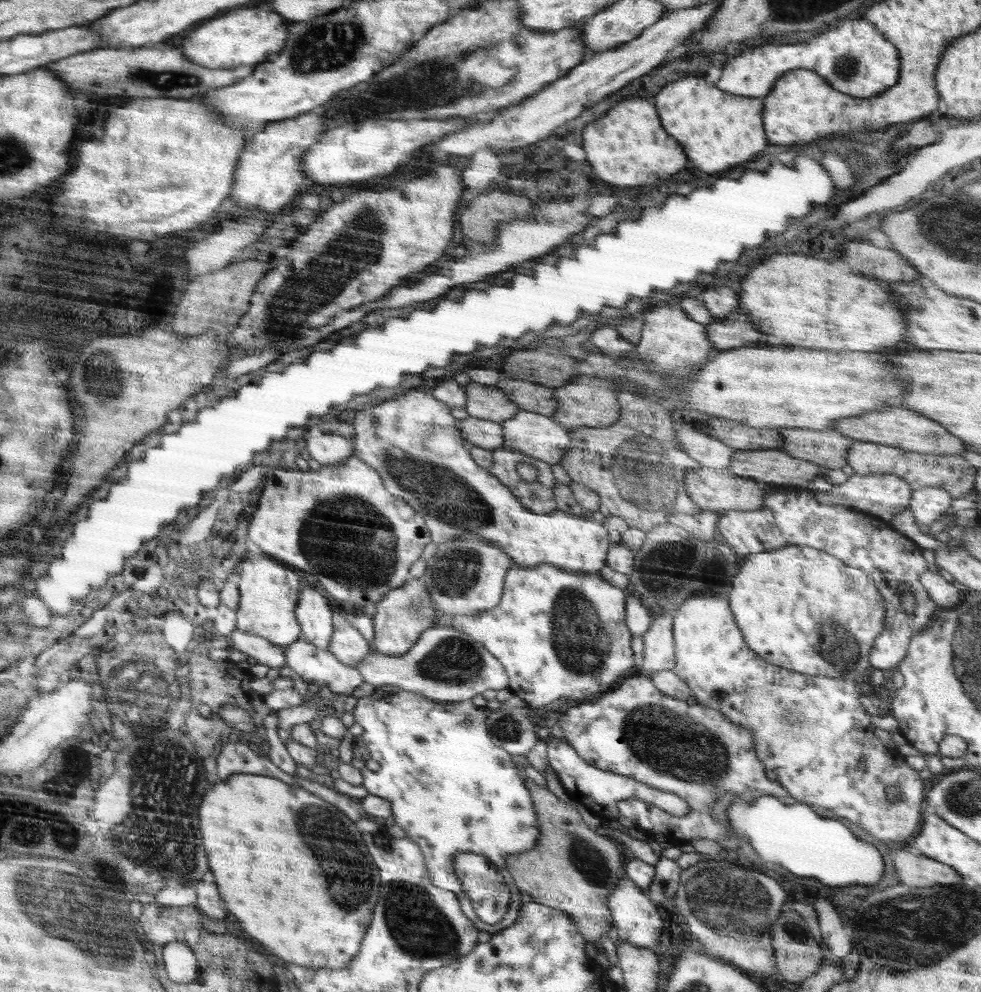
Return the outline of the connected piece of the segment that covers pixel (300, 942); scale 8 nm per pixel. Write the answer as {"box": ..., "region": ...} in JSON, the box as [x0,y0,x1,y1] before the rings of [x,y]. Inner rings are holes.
{"box":[200,774,380,969],"region":[[[230,774],[224,781],[217,781],[204,794],[202,804],[200,804],[200,832],[202,832],[203,847],[208,854],[209,870],[216,876],[216,884],[220,890],[222,900],[226,902],[228,910],[240,920],[242,928],[260,940],[264,946],[268,946],[272,952],[269,955],[274,958],[280,957],[286,963],[300,966],[320,967],[328,969],[338,969],[348,966],[348,962],[360,952],[362,938],[368,930],[368,924],[372,920],[372,910],[378,900],[378,890],[380,890],[380,878],[378,878],[378,868],[374,866],[366,843],[362,839],[362,832],[358,830],[352,822],[337,806],[326,802],[323,798],[310,794],[302,787],[292,786],[274,778],[258,774]]]}

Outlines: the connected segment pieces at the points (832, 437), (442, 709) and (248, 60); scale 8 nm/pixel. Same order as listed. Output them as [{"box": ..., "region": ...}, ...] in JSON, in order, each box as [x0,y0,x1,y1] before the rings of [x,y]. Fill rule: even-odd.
[{"box":[778,427,855,470],"region":[[[779,427],[778,431],[784,435],[784,444],[780,446],[780,450],[829,470],[846,466],[846,454],[855,441],[832,428],[812,430]]]},{"box":[349,685,538,935],"region":[[[387,685],[377,688],[371,695],[359,698],[353,715],[356,724],[364,728],[364,733],[354,741],[354,754],[349,764],[358,768],[363,776],[362,786],[369,794],[388,800],[392,808],[392,818],[410,840],[418,844],[426,868],[430,872],[432,884],[438,888],[456,893],[461,909],[476,928],[490,935],[496,934],[516,922],[522,908],[519,888],[508,875],[506,858],[510,854],[522,854],[532,850],[538,836],[536,809],[528,787],[524,785],[525,775],[517,758],[496,746],[488,734],[486,726],[486,706],[476,706],[472,701],[432,702],[420,693],[402,690]],[[474,852],[486,856],[503,874],[504,882],[510,890],[510,904],[504,918],[496,924],[485,924],[474,914],[468,895],[462,890],[460,879],[454,875],[452,860],[456,854]]]},{"box":[182,6,290,70],"region":[[[266,6],[258,8],[240,8],[232,10],[226,16],[210,20],[190,32],[190,36],[182,42],[182,52],[186,60],[194,62],[209,70],[235,70],[238,66],[252,66],[271,60],[275,54],[284,49],[286,35],[290,29],[280,14],[268,10]]]}]

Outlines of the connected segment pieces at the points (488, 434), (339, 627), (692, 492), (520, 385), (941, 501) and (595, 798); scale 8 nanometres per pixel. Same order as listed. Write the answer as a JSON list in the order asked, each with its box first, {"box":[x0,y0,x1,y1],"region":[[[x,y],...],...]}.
[{"box":[458,417,504,450],"region":[[[476,417],[458,420],[458,428],[462,439],[488,450],[502,447],[504,444],[504,429],[502,423],[492,422]]]},{"box":[328,612,374,666],"region":[[[334,612],[332,638],[328,642],[328,649],[340,662],[348,666],[360,665],[364,658],[374,651],[373,644],[364,639],[360,631],[352,626],[344,615]]]},{"box":[684,468,764,515],"region":[[[692,468],[684,476],[684,488],[688,491],[688,498],[696,504],[698,510],[708,510],[720,515],[728,510],[760,510],[764,508],[764,492],[762,483],[754,479],[733,475],[730,469]]]},{"box":[495,378,558,417],"region":[[[504,378],[495,386],[503,390],[506,397],[518,405],[519,410],[550,417],[554,414],[554,410],[558,408],[552,387],[526,380]]]},{"box":[908,486,952,526],"region":[[[926,486],[913,491],[908,507],[916,523],[930,526],[946,513],[952,504],[952,499],[946,490],[938,486]]]},{"box":[546,737,688,822],"region":[[[550,737],[546,740],[548,762],[555,770],[559,782],[563,786],[570,800],[575,800],[576,804],[586,806],[592,814],[596,814],[600,820],[605,822],[618,821],[620,813],[617,805],[620,802],[648,802],[670,814],[684,814],[688,812],[688,804],[676,796],[676,794],[668,794],[668,792],[658,792],[652,790],[650,786],[644,786],[642,782],[636,782],[634,778],[626,778],[620,773],[613,773],[604,769],[592,766],[584,761],[582,757],[565,741],[558,738]]]}]

